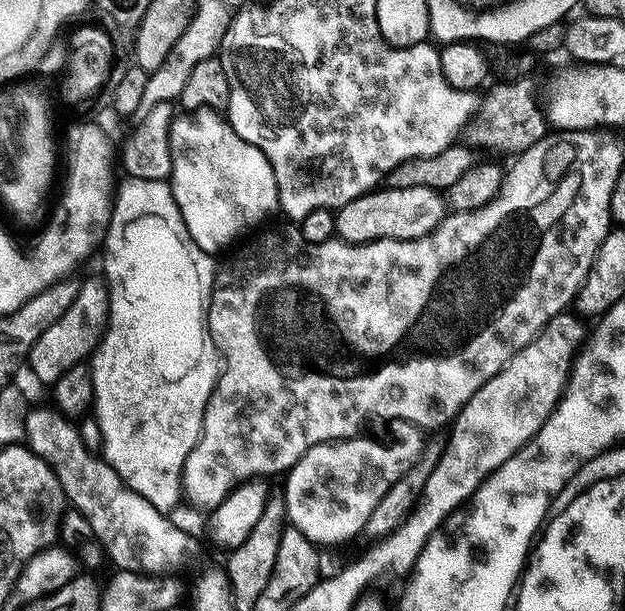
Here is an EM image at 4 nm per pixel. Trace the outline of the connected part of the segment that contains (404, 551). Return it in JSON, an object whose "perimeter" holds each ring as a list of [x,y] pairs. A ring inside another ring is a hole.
{"perimeter":[[[564,312],[551,319],[532,342],[525,344],[525,348],[517,351],[513,357],[498,370],[495,375],[480,388],[473,397],[464,404],[462,410],[455,415],[453,425],[450,427],[451,435],[446,435],[443,455],[437,460],[437,468],[425,480],[425,488],[421,492],[415,509],[407,516],[407,521],[402,522],[393,533],[378,541],[372,550],[354,559],[350,566],[358,575],[361,584],[368,587],[371,580],[382,572],[383,566],[392,562],[395,566],[414,567],[419,554],[429,544],[432,534],[436,533],[446,523],[449,515],[454,514],[478,490],[479,485],[486,482],[487,475],[493,474],[498,466],[503,466],[519,451],[529,439],[540,433],[545,420],[555,410],[559,399],[567,384],[567,379],[573,370],[573,357],[580,347],[579,341],[583,338],[584,323],[572,313]]]}

